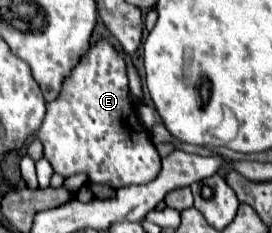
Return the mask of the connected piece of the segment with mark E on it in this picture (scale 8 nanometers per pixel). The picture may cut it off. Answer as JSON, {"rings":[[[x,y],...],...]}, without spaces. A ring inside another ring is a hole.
{"rings":[[[101,40],[89,48],[81,64],[73,70],[55,102],[47,104],[47,114],[37,138],[45,148],[45,158],[53,170],[65,178],[85,172],[89,182],[109,184],[115,190],[129,184],[153,180],[161,170],[161,158],[151,144],[149,132],[137,120],[129,102],[125,54]]]}

